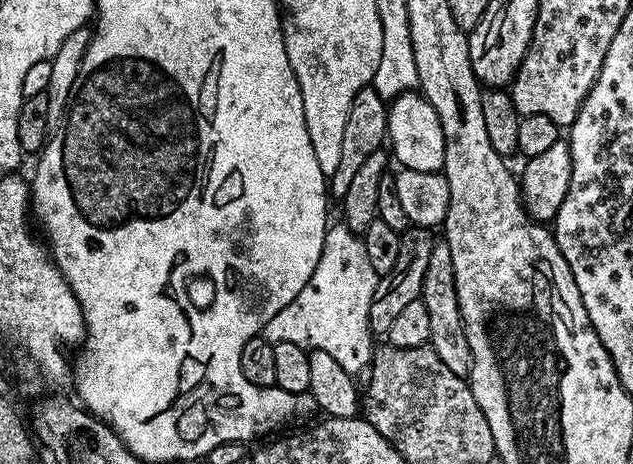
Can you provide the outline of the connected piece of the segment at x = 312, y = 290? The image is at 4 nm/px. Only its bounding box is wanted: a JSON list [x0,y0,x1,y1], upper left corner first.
[261,222,378,376]

